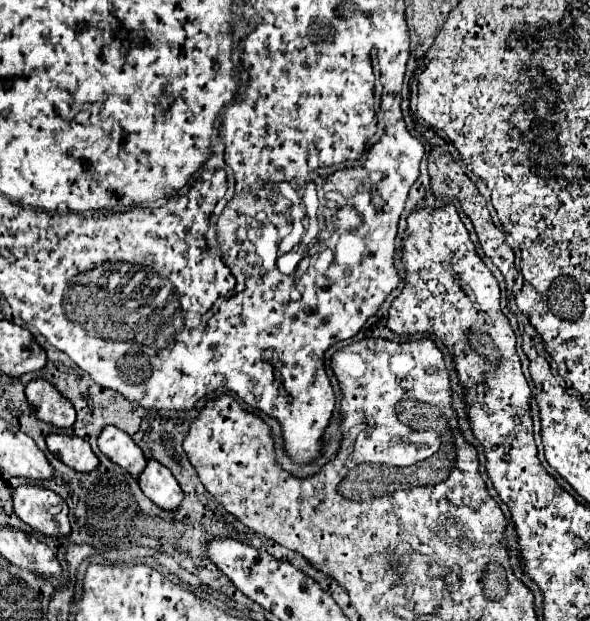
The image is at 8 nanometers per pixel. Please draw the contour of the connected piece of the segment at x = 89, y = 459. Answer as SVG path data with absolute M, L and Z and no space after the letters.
M50 434L46 438L48 450L62 460L66 466L70 466L76 472L86 472L98 468L98 456L92 452L90 444L76 436L62 436L62 434Z

